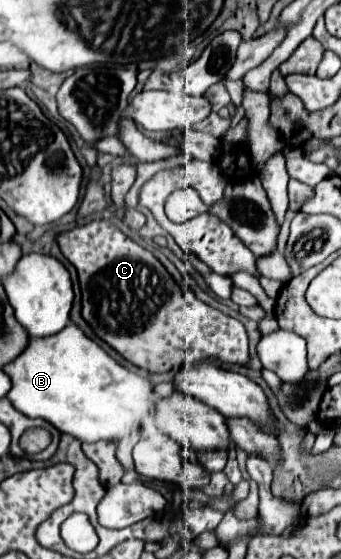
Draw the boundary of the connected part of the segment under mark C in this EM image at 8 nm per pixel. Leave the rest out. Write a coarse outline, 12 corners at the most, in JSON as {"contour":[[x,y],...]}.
{"contour":[[112,221],[56,241],[82,317],[132,365],[248,361],[244,325]]}

